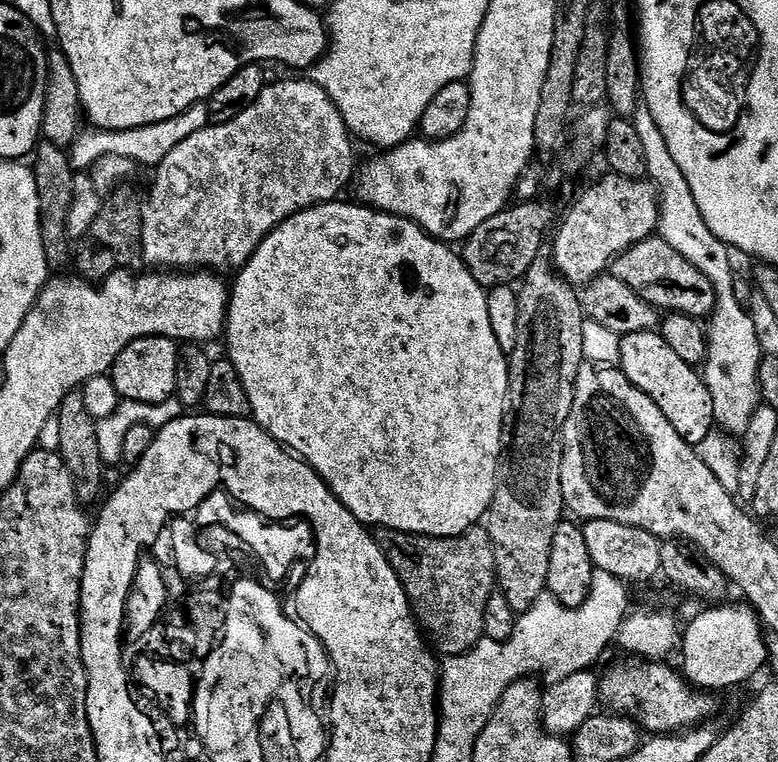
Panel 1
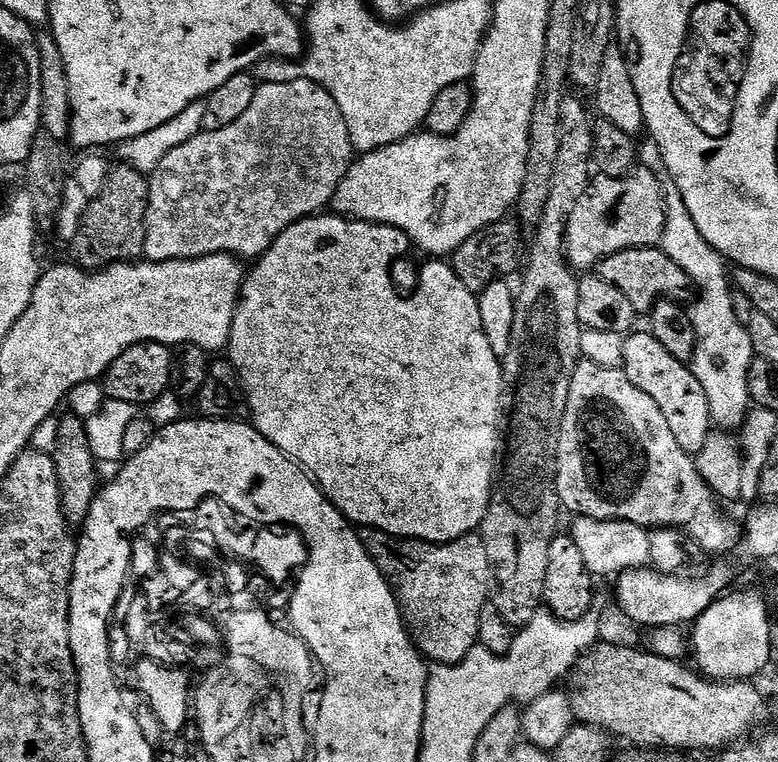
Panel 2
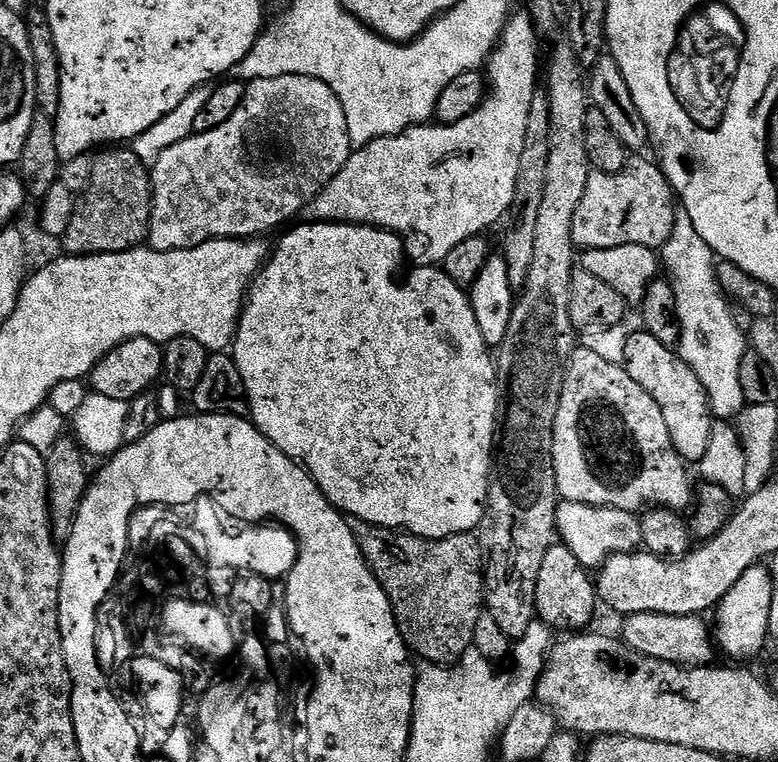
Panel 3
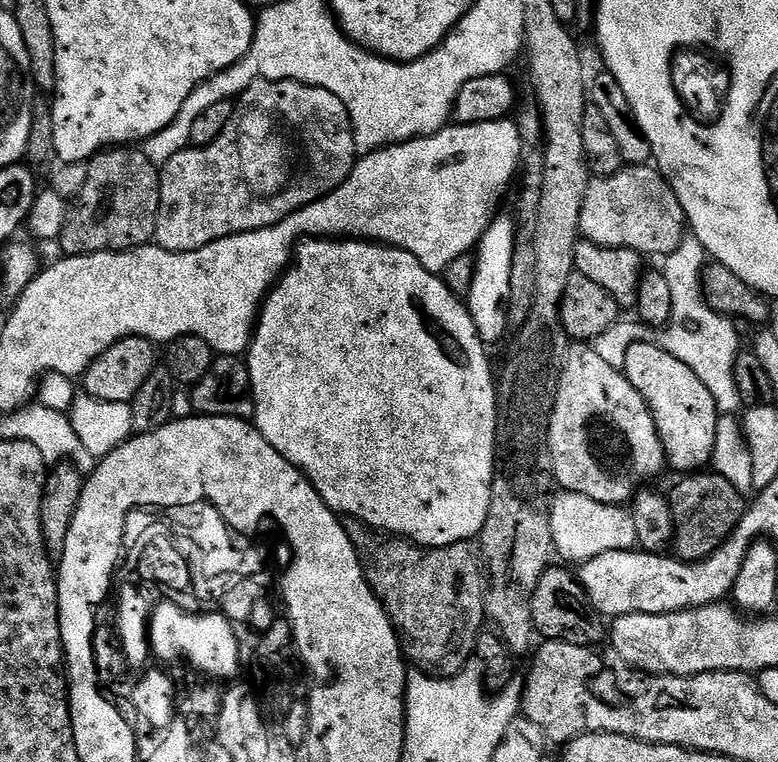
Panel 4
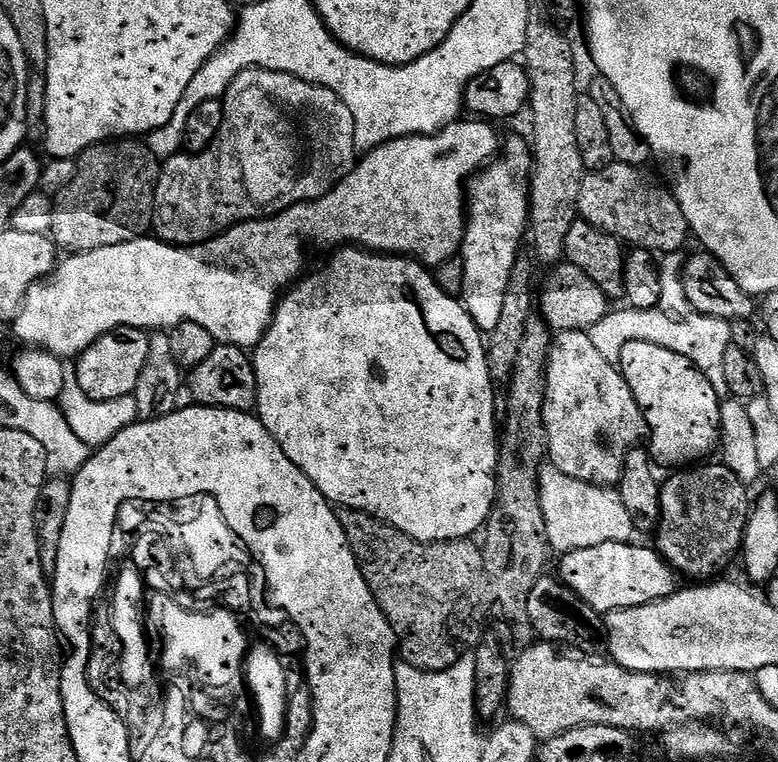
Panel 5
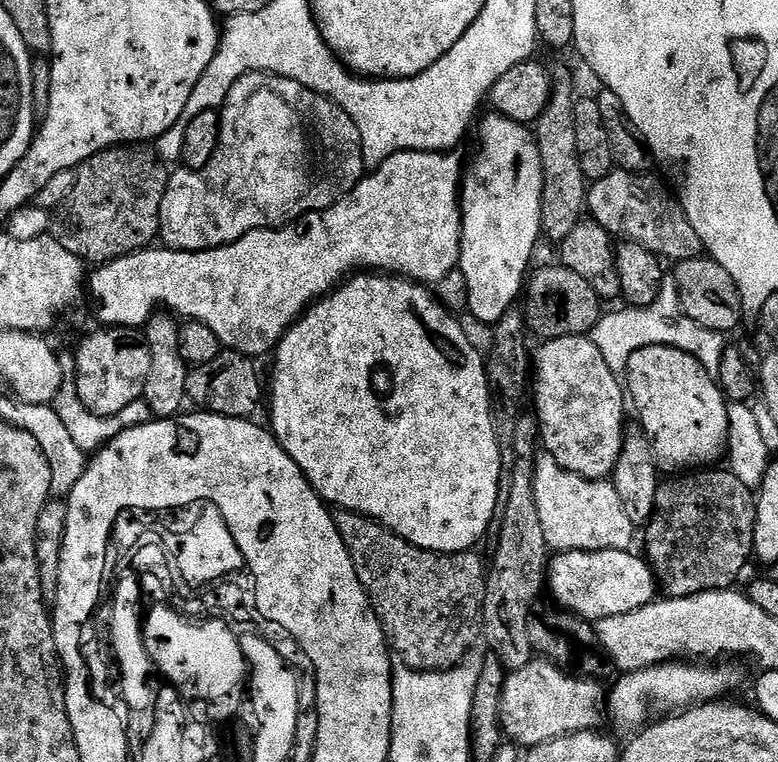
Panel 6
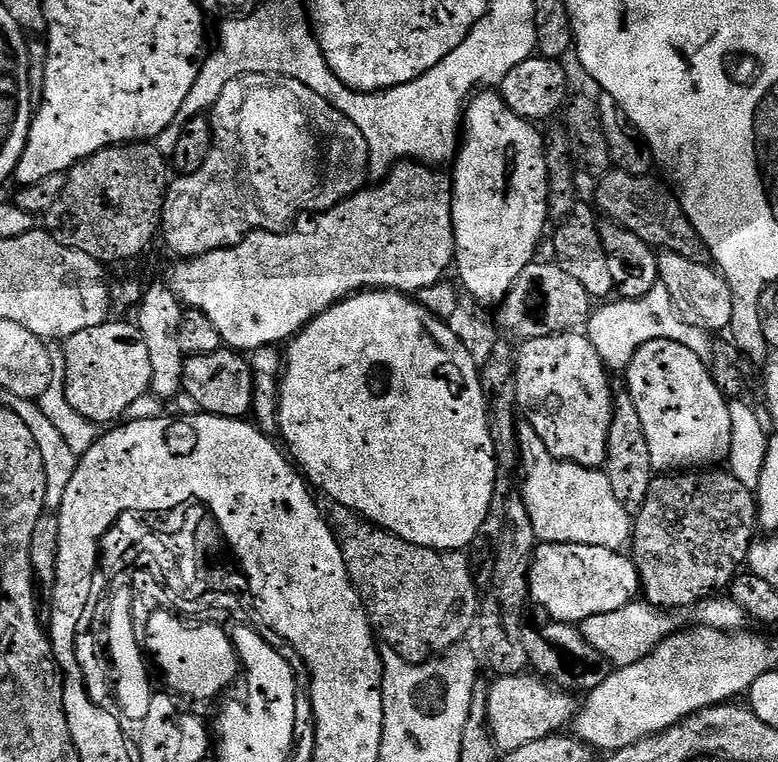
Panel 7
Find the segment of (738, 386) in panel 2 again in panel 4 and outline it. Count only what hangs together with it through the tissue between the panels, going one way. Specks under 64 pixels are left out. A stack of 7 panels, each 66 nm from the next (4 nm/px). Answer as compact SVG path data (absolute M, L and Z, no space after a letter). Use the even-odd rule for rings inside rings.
M685 235L678 250L663 257L662 264L664 264L662 271L666 282L670 282L672 320L666 326L666 331L663 333L665 336L659 337L660 347L665 348L674 358L686 362L686 366L690 366L690 370L694 370L694 374L702 378L702 386L710 390L716 403L717 413L739 413L742 401L738 394L738 386L734 382L734 366L736 357L742 351L742 345L740 345L740 336L736 333L737 325L729 317L721 316L714 311L704 301L704 288L700 285L700 278L706 267L704 247L696 241L695 236Z

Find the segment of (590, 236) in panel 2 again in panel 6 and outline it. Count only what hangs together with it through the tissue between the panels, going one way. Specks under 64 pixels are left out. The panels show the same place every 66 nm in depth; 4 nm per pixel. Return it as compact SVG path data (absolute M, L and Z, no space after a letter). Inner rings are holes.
M614 170L600 180L591 181L586 192L587 211L590 213L591 219L601 224L608 231L608 235L613 238L619 238L629 244L636 244L640 248L645 248L647 252L653 252L655 256L661 257L665 261L695 260L705 251L704 243L698 238L694 226L690 226L690 218L684 213L679 199L663 183L661 184L652 177L652 174Z

